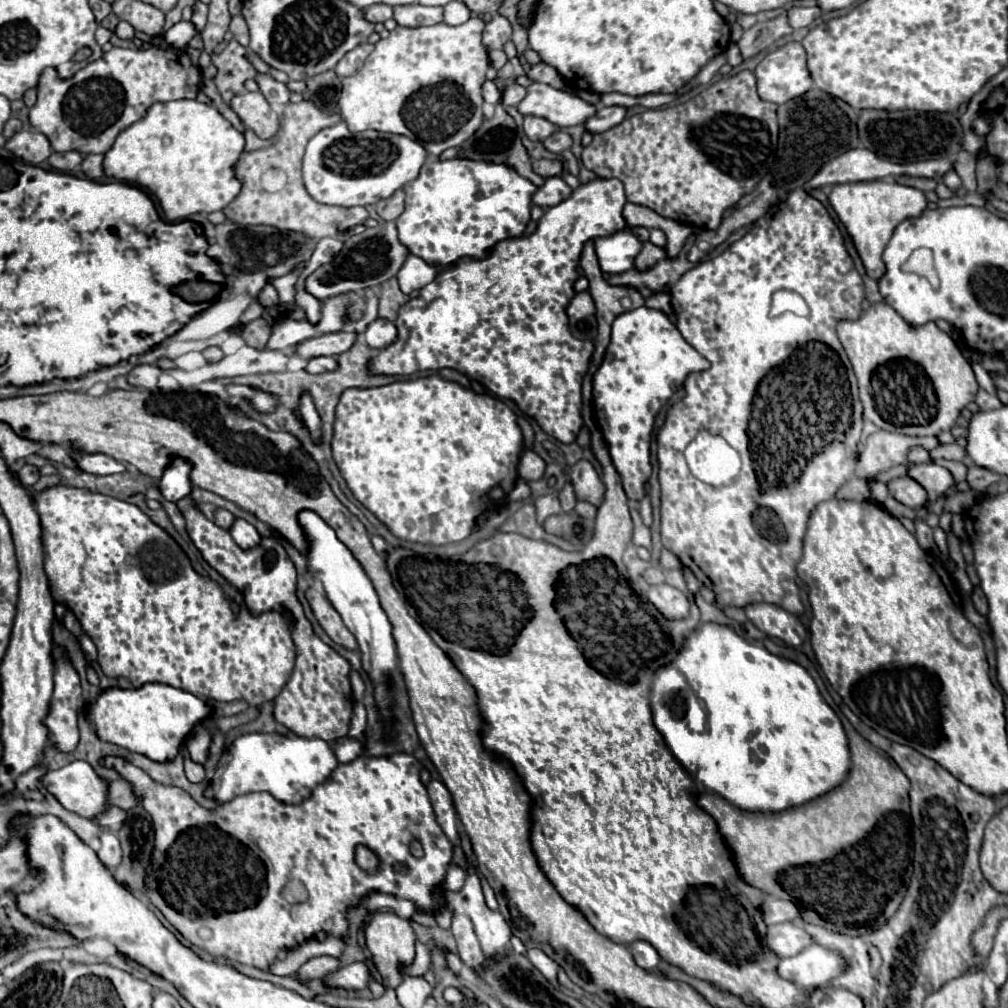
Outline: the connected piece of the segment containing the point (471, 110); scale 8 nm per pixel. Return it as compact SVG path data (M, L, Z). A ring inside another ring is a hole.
M471 17L467 23L451 27L445 23L407 29L395 27L387 39L381 39L375 45L375 51L365 59L363 69L353 77L341 79L341 95L339 95L339 109L341 117L351 129L351 133L375 129L383 133L399 133L419 141L427 153L441 155L449 147L461 145L467 137L479 129L483 123L483 97L481 85L485 81L485 73L489 69L487 49L483 49L481 33L485 23L479 17Z

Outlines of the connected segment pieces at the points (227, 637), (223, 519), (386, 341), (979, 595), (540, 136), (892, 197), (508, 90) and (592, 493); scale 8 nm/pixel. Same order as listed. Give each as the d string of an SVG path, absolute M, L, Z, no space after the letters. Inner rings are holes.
M53 485L45 489L36 498L36 507L40 516L42 535L41 540L45 551L44 571L48 577L49 589L55 603L65 603L81 623L81 629L93 639L97 645L97 655L99 655L99 665L107 677L127 677L131 685L137 689L145 683L167 683L179 689L185 689L197 697L203 699L213 699L213 701L235 701L243 699L249 705L261 705L265 701L273 701L285 683L291 677L297 649L291 637L291 627L287 621L281 621L281 613L277 611L265 611L261 615L253 615L245 605L241 605L239 613L233 613L231 601L225 597L223 589L219 583L215 583L209 577L201 577L193 567L185 551L177 545L173 537L165 529L161 529L157 523L153 523L137 505L101 495L101 493L91 493L89 489L77 489L77 487L67 487L67 485Z
M217 509L217 513L215 513L215 523L217 523L219 527L223 527L223 529L231 529L233 521L235 521L233 513L229 513L227 509Z
M375 319L365 331L365 341L375 351L385 349L395 339L397 339L397 329L395 329L395 325L391 321L385 321L385 319Z
M975 587L971 597L973 597L973 605L975 605L975 609L977 609L981 615L985 615L985 613L987 613L987 599L985 599L985 593L981 591L981 587Z
M525 117L523 131L531 141L545 141L557 127L541 117Z
M861 181L861 183L833 185L827 199L829 205L835 209L835 213L839 215L839 221L845 225L847 233L851 235L867 275L875 281L883 275L881 253L887 247L895 227L907 217L919 217L919 213L927 207L927 199L923 191L915 187L899 185L895 181Z
M509 83L509 85L505 85L505 91L503 91L503 95L501 95L501 103L503 103L505 107L517 105L517 103L523 99L523 93L525 93L525 87L521 87L521 85L517 85L517 83Z
M581 459L577 461L571 469L569 469L569 477L571 477L571 483L573 483L573 489L575 489L575 495L595 507L601 505L603 501L603 493L605 493L605 485L603 481L599 479L595 467L587 461L587 459Z

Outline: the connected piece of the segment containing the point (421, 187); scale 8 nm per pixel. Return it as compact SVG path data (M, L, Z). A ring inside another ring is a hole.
M427 161L419 171L417 179L409 181L405 187L405 213L397 219L399 239L407 249L421 257L429 265L449 265L459 257L483 257L491 245L507 237L519 237L529 223L531 197L537 187L515 173L515 169L507 169L507 165L491 165L485 161Z

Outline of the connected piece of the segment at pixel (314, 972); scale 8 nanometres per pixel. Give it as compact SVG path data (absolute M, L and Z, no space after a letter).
M313 957L309 959L301 969L299 969L299 977L303 981L313 981L313 979L321 979L325 977L327 973L339 969L339 959L337 957Z

